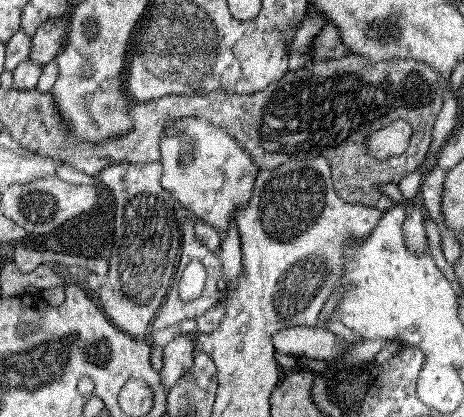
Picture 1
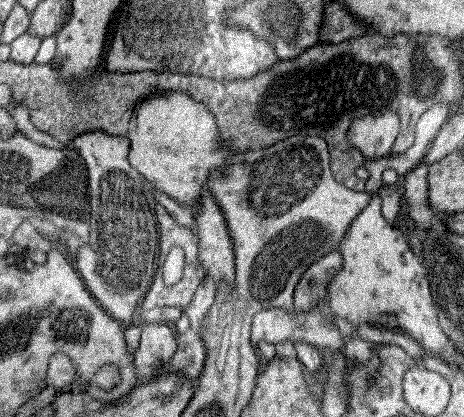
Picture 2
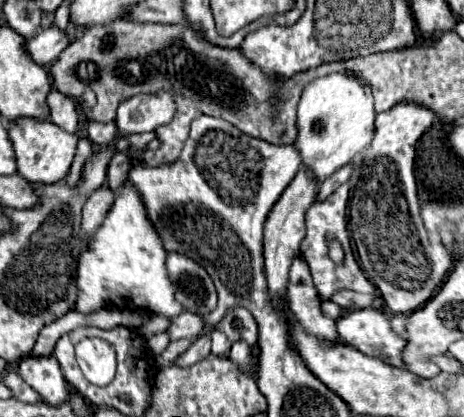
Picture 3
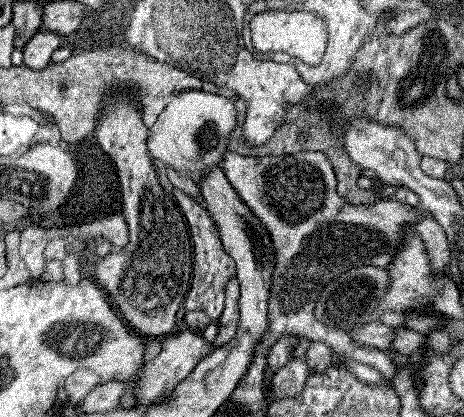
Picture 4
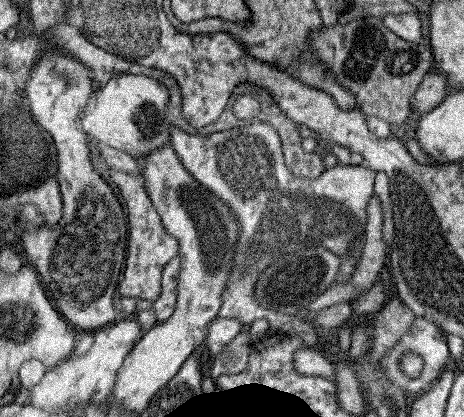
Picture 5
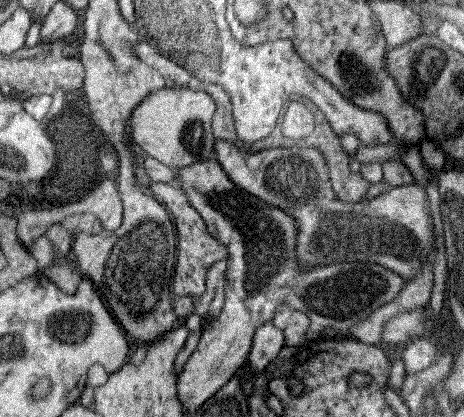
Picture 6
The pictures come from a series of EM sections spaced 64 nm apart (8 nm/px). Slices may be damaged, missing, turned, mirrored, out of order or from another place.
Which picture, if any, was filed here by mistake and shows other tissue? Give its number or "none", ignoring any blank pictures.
none

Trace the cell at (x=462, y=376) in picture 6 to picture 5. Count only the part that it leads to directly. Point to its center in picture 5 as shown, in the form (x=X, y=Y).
(x=427, y=339)

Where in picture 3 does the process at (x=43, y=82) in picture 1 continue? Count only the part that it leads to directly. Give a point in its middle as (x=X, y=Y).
(x=463, y=30)

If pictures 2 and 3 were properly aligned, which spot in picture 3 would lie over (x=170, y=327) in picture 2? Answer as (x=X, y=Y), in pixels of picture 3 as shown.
(x=347, y=310)

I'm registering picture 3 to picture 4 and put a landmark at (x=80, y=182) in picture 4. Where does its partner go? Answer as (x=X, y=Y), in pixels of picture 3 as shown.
(x=460, y=149)

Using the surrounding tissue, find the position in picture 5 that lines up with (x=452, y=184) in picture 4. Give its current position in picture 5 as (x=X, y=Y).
(x=398, y=143)

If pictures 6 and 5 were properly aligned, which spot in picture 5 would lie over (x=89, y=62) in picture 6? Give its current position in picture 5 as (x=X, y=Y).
(x=33, y=50)

